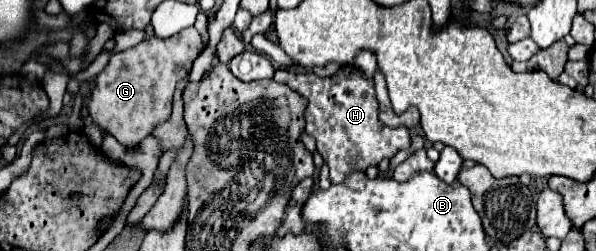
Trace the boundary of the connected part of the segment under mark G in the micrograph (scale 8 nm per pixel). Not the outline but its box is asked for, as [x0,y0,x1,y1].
[88,26,202,146]

